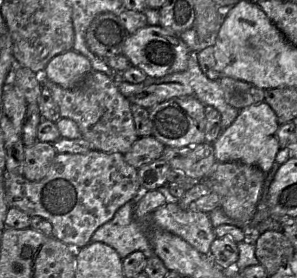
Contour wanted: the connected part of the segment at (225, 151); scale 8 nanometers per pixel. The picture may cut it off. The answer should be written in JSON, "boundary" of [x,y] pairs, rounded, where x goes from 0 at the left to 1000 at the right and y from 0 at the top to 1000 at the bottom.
{"boundary":[[[882,363],[805,396],[795,428],[714,514],[731,583],[811,583],[902,622],[943,540],[933,496],[939,442],[912,385]]]}

